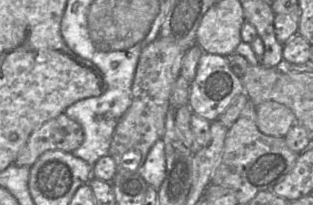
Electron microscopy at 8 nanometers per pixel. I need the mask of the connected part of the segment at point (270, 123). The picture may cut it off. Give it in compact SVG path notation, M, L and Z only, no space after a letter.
M266 101L256 106L256 125L258 130L268 136L284 137L296 125L293 112L285 105Z

